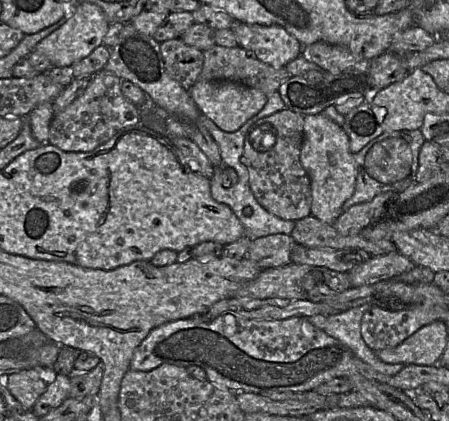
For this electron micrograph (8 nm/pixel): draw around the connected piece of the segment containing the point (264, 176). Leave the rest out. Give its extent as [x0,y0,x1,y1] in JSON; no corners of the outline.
[242,107,311,221]

